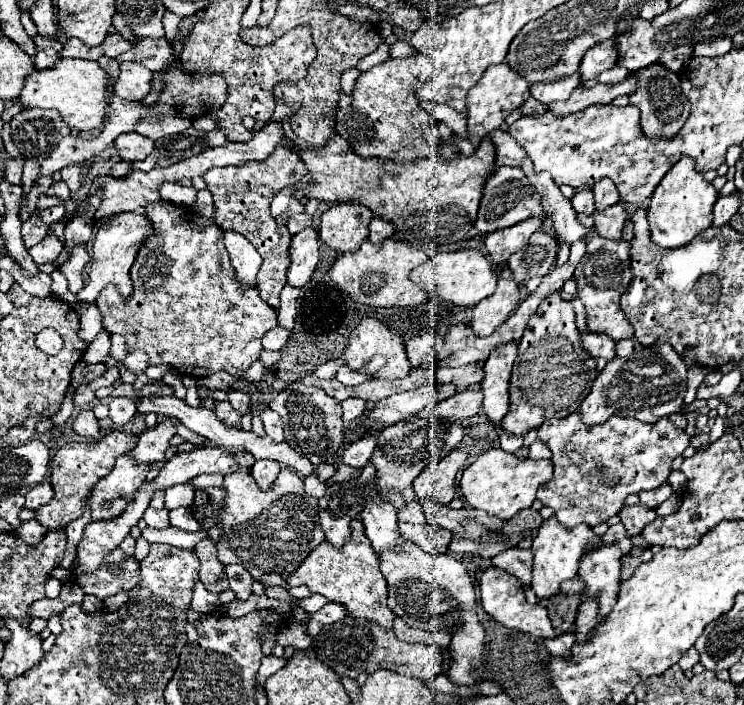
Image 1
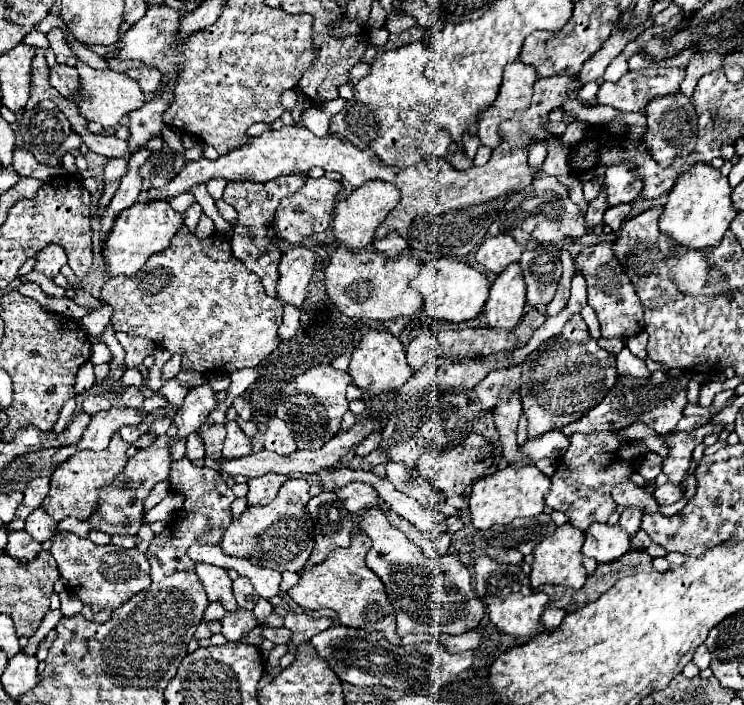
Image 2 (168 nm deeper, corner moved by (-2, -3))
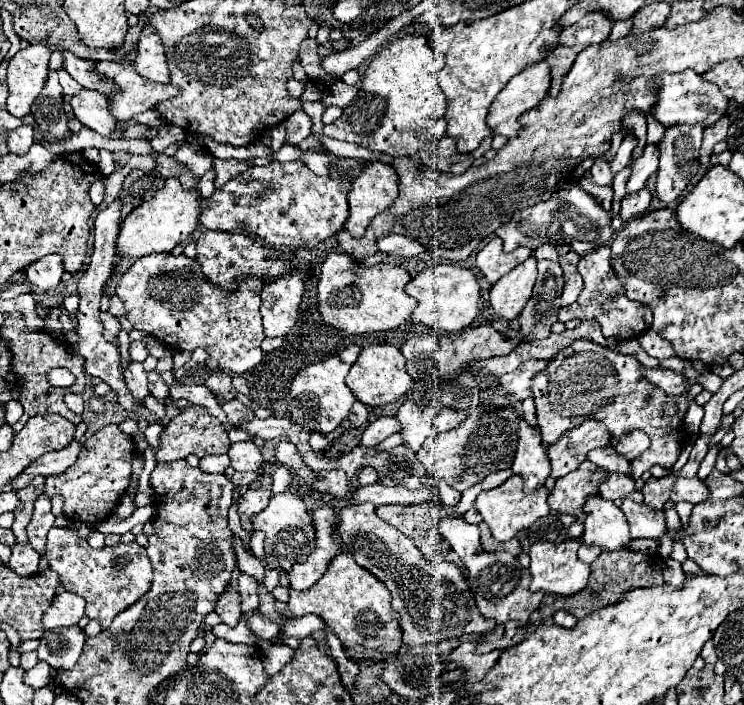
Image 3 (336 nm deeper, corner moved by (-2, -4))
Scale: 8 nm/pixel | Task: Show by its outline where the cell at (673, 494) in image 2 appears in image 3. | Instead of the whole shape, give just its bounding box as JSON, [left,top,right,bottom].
[670,477,710,503]

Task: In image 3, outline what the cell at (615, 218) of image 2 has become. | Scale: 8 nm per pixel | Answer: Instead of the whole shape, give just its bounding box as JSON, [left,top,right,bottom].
[620,187,652,221]

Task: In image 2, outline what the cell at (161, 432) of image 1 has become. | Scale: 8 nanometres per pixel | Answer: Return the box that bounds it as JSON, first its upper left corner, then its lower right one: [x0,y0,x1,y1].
[170,384,214,446]

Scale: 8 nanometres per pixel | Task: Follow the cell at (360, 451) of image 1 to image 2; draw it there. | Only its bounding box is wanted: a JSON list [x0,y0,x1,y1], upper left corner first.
[356,432,380,456]

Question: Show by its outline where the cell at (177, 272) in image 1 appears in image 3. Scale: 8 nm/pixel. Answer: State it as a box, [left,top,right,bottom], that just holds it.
[114,253,264,375]

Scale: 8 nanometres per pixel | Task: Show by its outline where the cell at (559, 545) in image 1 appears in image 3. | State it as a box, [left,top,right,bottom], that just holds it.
[530,539,590,595]

